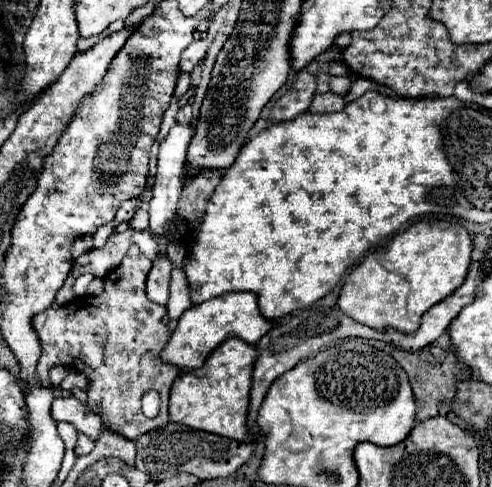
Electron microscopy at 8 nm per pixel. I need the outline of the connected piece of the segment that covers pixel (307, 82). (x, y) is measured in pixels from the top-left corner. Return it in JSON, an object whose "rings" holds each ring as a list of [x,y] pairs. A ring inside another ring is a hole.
{"rings":[[[307,70],[299,72],[291,88],[275,102],[271,112],[271,122],[293,120],[297,114],[307,112],[309,104],[313,102],[315,88],[317,88],[317,78]]]}

